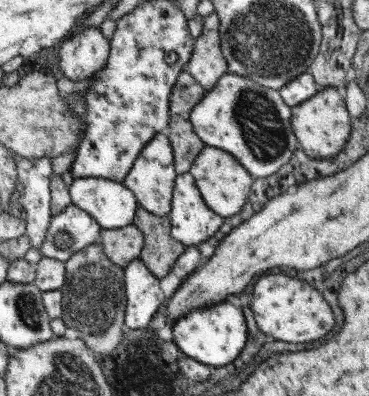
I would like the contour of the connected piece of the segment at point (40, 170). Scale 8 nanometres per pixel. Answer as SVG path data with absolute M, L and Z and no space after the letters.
M14 154L18 182L22 183L24 194L17 195L20 205L26 211L26 236L32 248L40 251L48 234L51 220L50 178L51 158L22 158Z

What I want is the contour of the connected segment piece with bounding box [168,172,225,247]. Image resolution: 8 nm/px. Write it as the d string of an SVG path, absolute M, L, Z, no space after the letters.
M189 172L176 177L168 218L170 234L187 247L206 242L218 232L225 219L206 206Z

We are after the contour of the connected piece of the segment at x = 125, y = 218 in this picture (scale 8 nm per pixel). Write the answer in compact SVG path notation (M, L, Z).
M73 178L68 192L72 204L90 213L103 229L132 225L140 208L134 193L121 181Z

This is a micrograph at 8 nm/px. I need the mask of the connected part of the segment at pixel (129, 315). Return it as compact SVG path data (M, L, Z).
M132 259L124 267L126 326L146 330L155 317L156 311L166 302L159 278L150 272L142 259Z

